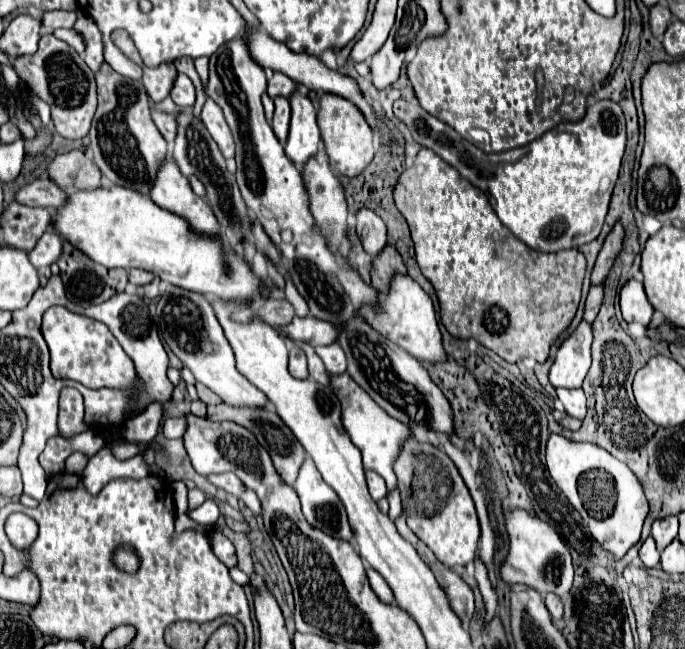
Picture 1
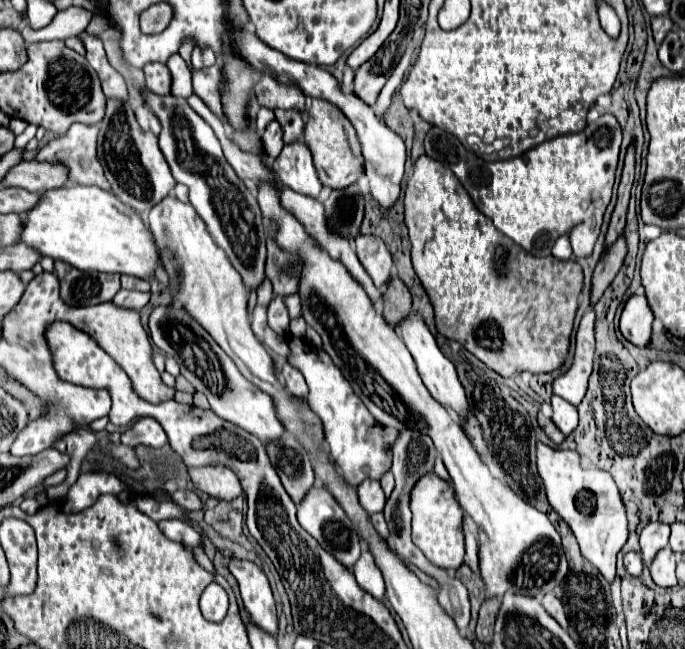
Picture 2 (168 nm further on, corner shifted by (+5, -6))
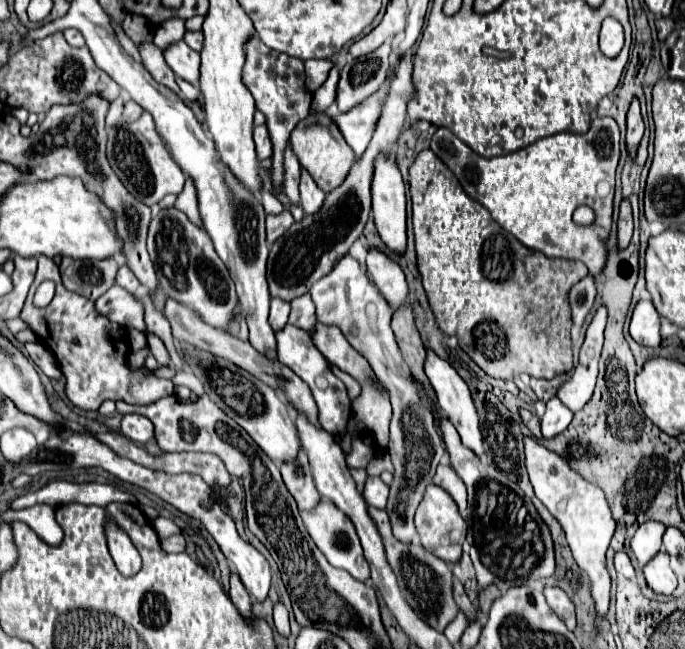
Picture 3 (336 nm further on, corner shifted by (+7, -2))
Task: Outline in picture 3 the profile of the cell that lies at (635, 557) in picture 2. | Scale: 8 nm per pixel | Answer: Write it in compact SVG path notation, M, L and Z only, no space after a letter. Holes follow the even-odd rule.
M618 552L618 554L614 556L614 568L616 568L616 572L618 572L620 576L624 576L624 578L634 578L634 566L632 566L632 562L630 562L630 558L628 558L626 554Z

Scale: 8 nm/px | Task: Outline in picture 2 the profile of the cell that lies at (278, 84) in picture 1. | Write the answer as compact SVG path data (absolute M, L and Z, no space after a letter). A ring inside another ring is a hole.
M274 110L276 120L284 130L284 142L294 142L304 134L304 112L302 110Z

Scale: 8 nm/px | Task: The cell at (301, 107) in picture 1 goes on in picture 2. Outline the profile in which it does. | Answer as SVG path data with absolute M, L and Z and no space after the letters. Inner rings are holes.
M304 140L286 144L280 156L274 160L272 168L284 186L292 188L294 192L318 198L322 184L318 180L316 168L312 164L312 154Z

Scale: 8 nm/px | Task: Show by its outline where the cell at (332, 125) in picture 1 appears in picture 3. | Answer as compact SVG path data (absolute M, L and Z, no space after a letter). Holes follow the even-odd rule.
M310 114L304 122L296 126L296 130L290 136L290 146L304 170L314 178L314 182L328 194L330 190L338 188L346 174L350 172L350 166L354 164L354 152L350 146L346 146L342 134L338 132L336 124L326 114Z

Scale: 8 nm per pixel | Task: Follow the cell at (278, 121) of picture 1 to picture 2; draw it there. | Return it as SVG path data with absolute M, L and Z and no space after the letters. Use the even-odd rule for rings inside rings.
M272 120L272 122L268 124L266 132L262 134L262 142L264 142L264 150L266 150L266 154L268 154L268 160L274 162L274 160L278 158L282 146L284 146L282 126L280 126L276 120Z

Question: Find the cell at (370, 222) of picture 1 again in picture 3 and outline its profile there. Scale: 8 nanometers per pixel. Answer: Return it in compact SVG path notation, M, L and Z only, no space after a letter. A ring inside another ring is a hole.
M372 248L372 250L368 250L366 266L368 266L368 272L374 278L374 284L378 286L380 294L384 296L384 300L394 310L398 310L404 304L408 304L408 284L406 284L406 276L404 276L402 268L394 260L390 260L380 250Z

